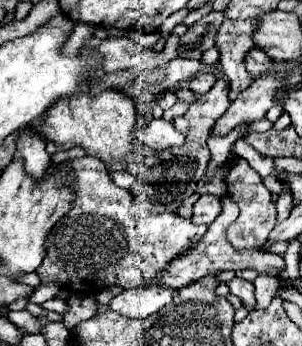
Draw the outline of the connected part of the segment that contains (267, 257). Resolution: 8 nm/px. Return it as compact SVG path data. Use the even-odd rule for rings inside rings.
M229 196L222 198L222 212L215 219L215 222L209 226L209 230L205 232L205 236L201 238L197 250L191 250L187 256L183 258L175 258L161 276L157 276L153 280L153 284L161 286L161 288L169 288L169 290L179 290L187 284L191 284L193 280L205 276L205 274L217 274L221 270L237 270L254 269L259 273L270 272L276 269L282 269L284 259L272 252L261 252L261 250L249 250L249 252L233 252L233 246L227 241L226 229L229 227L239 215L239 207ZM255 262L255 264L253 264Z

